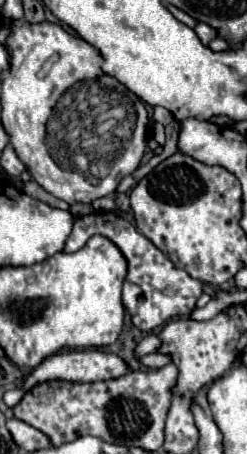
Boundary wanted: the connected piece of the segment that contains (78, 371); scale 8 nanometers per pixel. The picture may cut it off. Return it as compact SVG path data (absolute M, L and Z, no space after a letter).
M70 351L62 355L52 355L40 363L30 377L24 381L22 389L28 391L36 383L50 379L64 379L74 383L94 383L118 379L128 373L128 365L114 353L102 351Z

